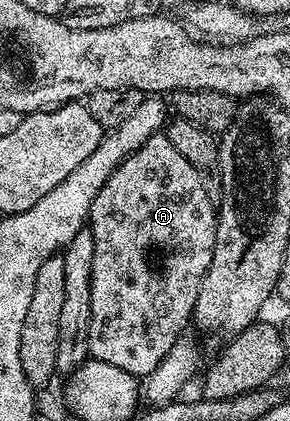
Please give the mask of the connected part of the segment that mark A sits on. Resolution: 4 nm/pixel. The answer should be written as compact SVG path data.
M166 136L150 137L148 143L144 143L131 157L125 157L115 167L110 178L104 183L104 187L100 187L88 218L88 227L93 231L96 243L96 255L92 259L92 311L90 312L90 329L86 333L86 342L90 348L89 356L93 360L112 363L112 367L120 367L120 371L128 371L139 379L149 377L152 371L156 371L156 367L160 367L160 363L172 351L179 337L187 332L186 324L191 324L194 304L198 298L202 280L212 263L217 226L216 207L208 199L208 191L204 191L202 176L198 174L196 167L192 167L192 163L188 163L188 159L184 159L184 155L180 155L180 151L176 151L176 147L172 147L172 143Z

